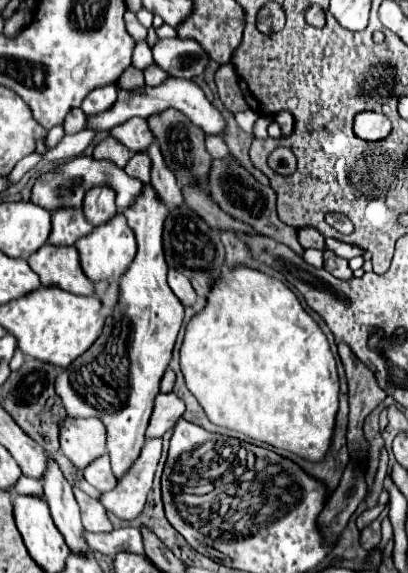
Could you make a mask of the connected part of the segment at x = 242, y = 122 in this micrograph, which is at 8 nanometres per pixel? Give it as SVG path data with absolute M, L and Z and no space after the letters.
M246 109L246 111L240 111L240 113L235 114L235 119L238 121L238 125L244 129L244 131L252 131L256 119L258 119L258 113L252 111L252 109Z

